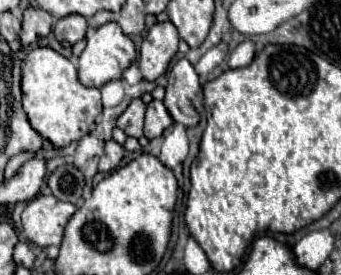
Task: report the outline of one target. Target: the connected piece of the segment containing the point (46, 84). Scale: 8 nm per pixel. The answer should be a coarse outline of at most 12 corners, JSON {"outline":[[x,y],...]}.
{"outline":[[51,47],[21,67],[23,111],[57,149],[87,135],[101,93]]}

